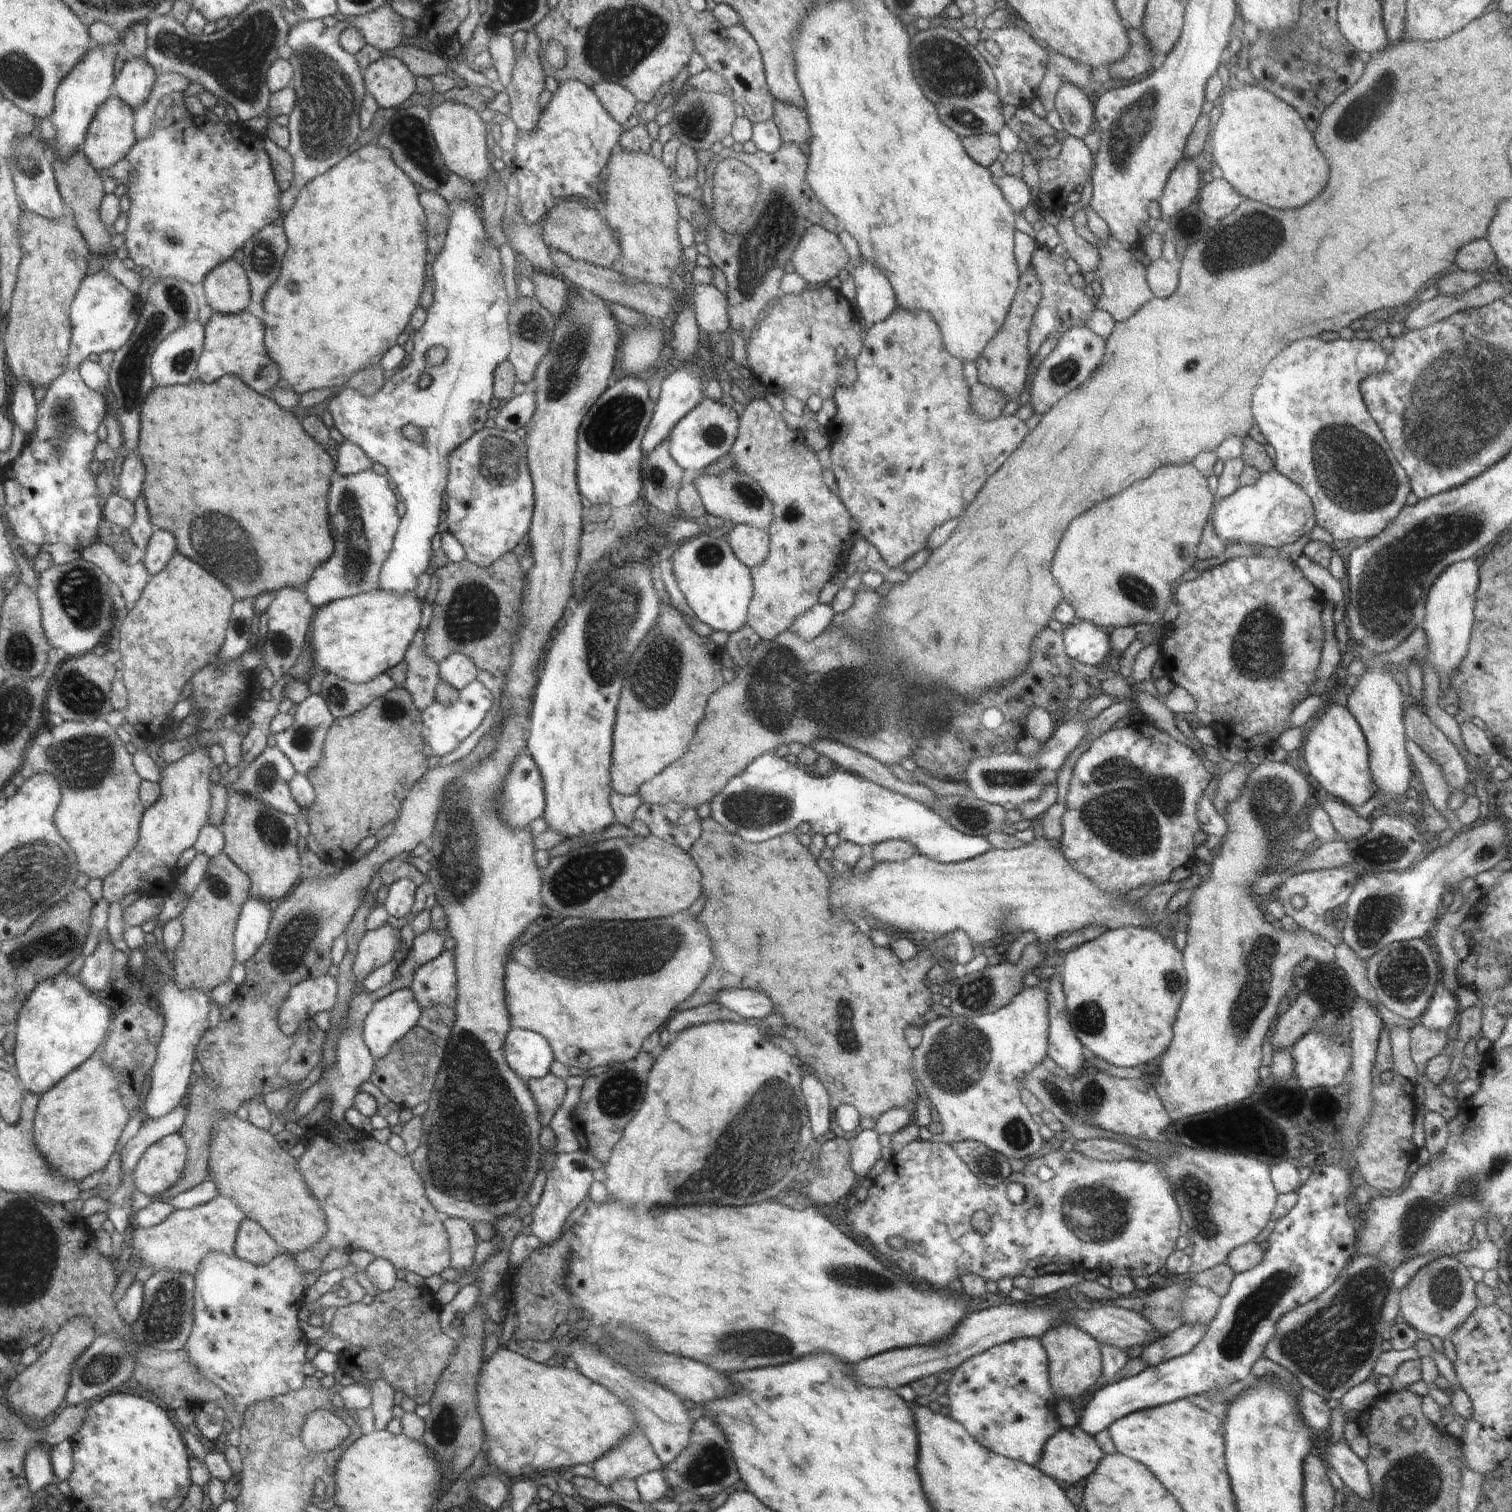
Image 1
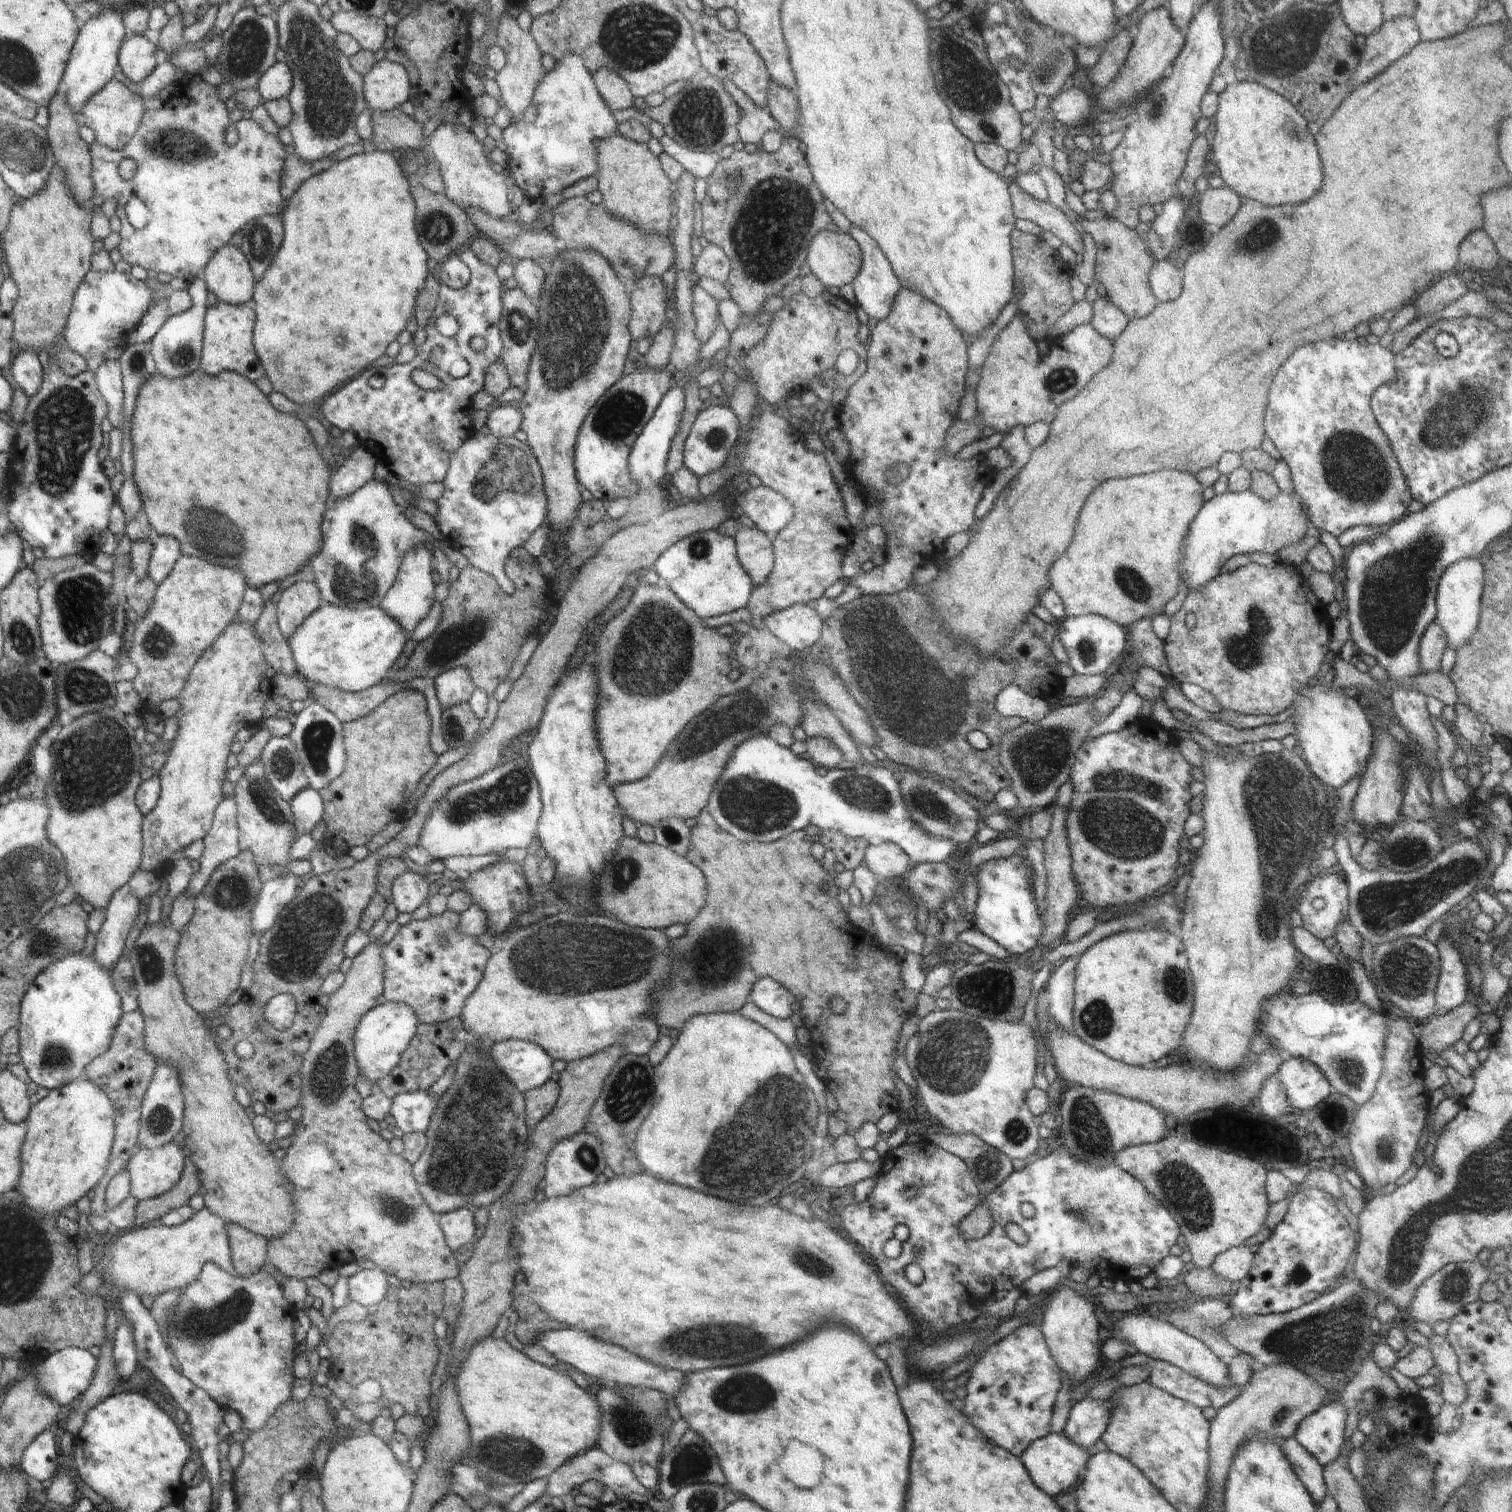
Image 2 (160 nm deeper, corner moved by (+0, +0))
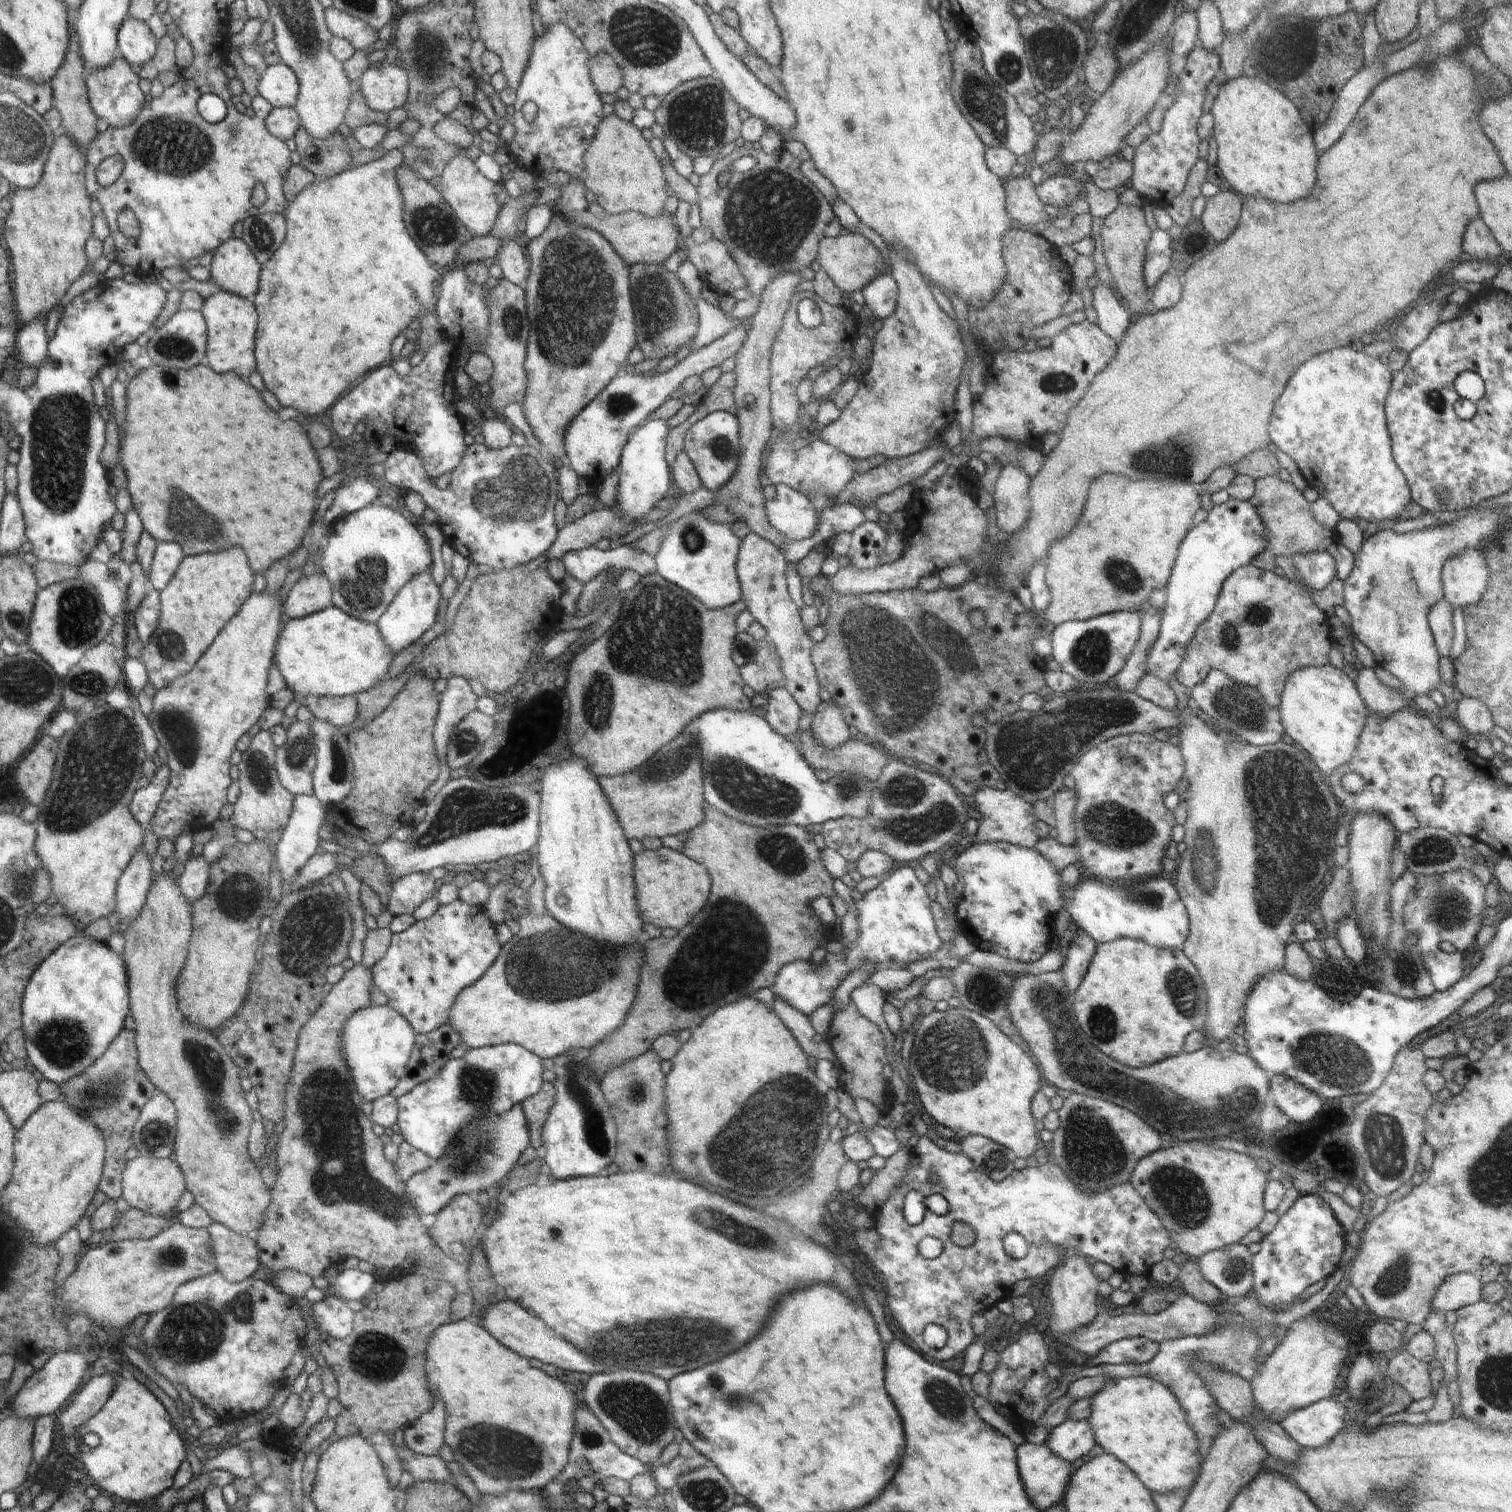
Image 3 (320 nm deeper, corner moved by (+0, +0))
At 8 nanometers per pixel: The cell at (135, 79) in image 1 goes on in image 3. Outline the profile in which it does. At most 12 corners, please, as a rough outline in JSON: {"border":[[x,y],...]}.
{"border":[[145,21],[122,25],[121,54],[136,70],[152,60],[157,40]]}

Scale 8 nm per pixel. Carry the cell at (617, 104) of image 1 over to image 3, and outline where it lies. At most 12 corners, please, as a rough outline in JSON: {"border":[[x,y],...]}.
{"border":[[607,53],[594,55],[590,72],[599,93],[616,94],[623,70]]}

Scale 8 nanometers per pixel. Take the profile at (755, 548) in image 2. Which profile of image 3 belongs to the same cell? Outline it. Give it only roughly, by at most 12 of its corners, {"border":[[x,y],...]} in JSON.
{"border":[[741,543],[741,599],[779,654],[785,687],[814,714],[821,683],[777,545]]}

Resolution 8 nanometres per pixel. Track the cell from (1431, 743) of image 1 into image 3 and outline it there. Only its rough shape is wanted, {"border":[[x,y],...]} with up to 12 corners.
{"border":[[1506,507],[1368,533],[1345,580],[1355,638],[1415,696],[1438,688],[1427,614],[1444,561]]}

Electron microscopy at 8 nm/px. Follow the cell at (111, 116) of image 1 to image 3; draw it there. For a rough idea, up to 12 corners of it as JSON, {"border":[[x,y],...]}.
{"border":[[122,54],[89,74],[89,96],[112,127],[145,106],[140,77]]}

